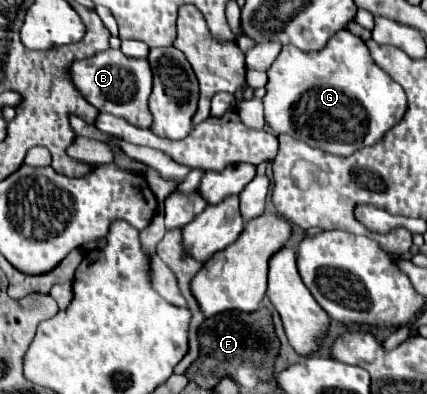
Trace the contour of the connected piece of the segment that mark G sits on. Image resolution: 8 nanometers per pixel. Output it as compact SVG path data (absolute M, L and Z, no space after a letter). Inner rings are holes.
M348 29L338 31L322 51L298 51L294 45L284 45L282 53L276 57L268 69L268 83L264 95L264 115L266 123L276 135L288 133L310 147L318 147L332 155L352 155L358 149L376 145L382 141L388 129L392 129L406 113L404 89L382 71L370 57L366 43L352 35Z

